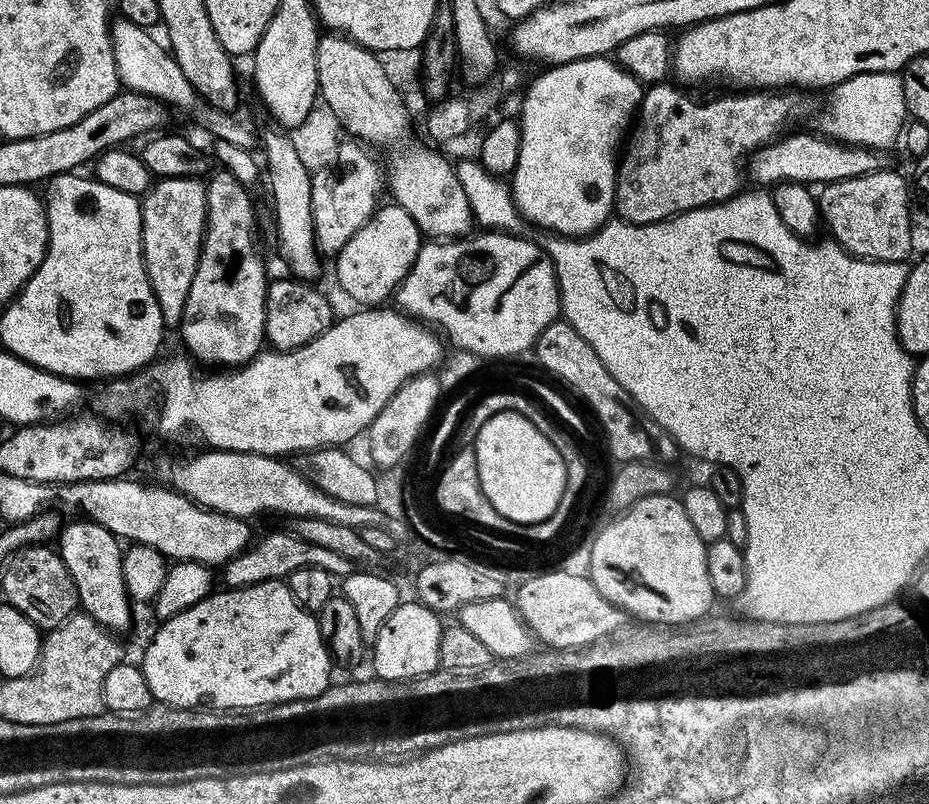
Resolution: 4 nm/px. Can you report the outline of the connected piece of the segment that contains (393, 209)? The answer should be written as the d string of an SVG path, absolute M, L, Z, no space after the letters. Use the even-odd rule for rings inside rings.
M395 202L386 204L377 207L366 226L362 226L362 230L358 230L334 257L336 280L341 290L360 306L383 305L387 301L384 299L387 296L389 299L400 287L420 253L422 233L414 218Z

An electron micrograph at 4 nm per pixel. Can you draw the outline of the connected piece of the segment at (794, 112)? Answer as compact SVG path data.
M672 82L653 84L645 91L644 97L640 99L638 115L634 120L635 127L631 129L630 139L626 144L626 151L623 153L616 170L616 203L614 212L617 217L623 218L630 224L653 224L659 220L669 220L669 218L676 216L680 212L704 208L708 204L720 204L723 200L728 200L731 196L741 191L742 184L740 184L740 179L745 179L746 176L746 158L751 156L756 149L761 148L763 144L771 144L773 140L777 139L787 129L784 127L791 120L798 119L804 112L804 100L800 97L803 95L796 90L740 90L735 94L737 96L716 96L713 100L700 101L695 100L692 96L687 96L682 89L675 88Z

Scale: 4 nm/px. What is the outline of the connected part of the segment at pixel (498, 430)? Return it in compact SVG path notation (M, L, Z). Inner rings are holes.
M499 412L494 414L494 418L486 421L474 441L478 474L486 498L490 498L498 514L519 524L537 524L550 518L550 514L554 514L554 510L560 505L562 490L566 486L566 466L560 452L556 449L555 443L549 437L547 440L536 427L533 421L527 420L522 414Z

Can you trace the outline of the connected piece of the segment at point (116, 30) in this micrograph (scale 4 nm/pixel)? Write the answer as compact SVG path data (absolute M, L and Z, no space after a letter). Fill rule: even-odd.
M118 18L110 26L111 49L114 50L115 69L118 70L121 85L132 92L140 92L144 95L153 96L165 102L167 105L174 105L184 112L192 112L192 118L197 126L209 132L216 140L225 140L233 146L242 146L249 150L255 149L258 144L258 132L256 136L256 124L252 116L243 110L235 112L223 112L221 108L215 108L213 104L201 100L186 76L178 66L171 53L152 36L149 29L135 26L129 20Z

